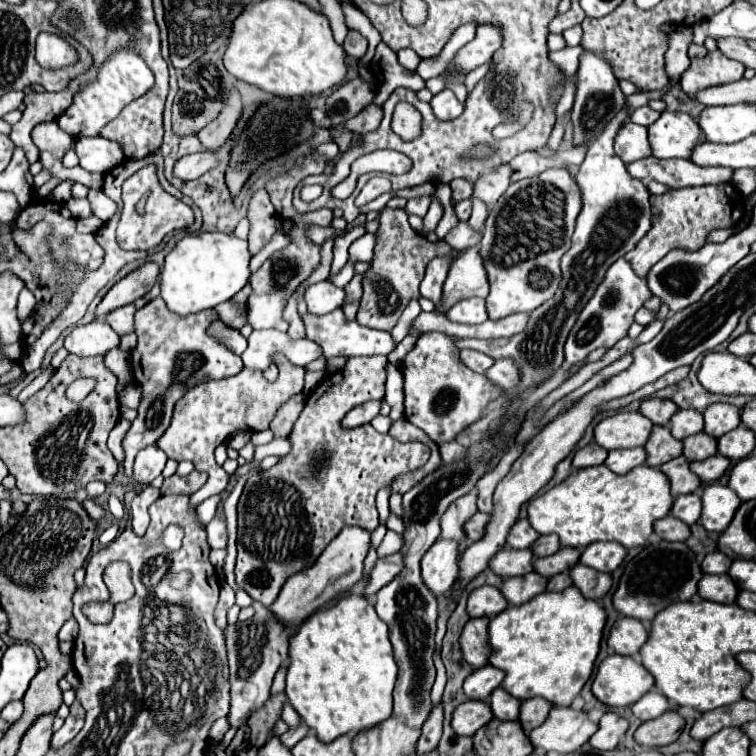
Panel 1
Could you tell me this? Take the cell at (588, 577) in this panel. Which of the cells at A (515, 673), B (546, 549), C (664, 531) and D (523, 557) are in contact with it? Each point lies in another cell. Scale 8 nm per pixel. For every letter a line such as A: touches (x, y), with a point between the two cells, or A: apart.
A: touches (584, 594)
B: apart
C: apart
D: apart

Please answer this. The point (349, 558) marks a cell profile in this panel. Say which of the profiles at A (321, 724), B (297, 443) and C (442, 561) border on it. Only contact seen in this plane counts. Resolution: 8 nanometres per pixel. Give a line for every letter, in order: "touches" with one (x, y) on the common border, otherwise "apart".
A: touches (323, 607)
B: touches (319, 555)
C: apart

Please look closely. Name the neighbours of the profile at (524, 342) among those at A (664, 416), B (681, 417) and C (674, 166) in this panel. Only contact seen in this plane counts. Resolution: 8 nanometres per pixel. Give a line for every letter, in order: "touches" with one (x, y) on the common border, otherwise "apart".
A: apart
B: apart
C: touches (634, 176)

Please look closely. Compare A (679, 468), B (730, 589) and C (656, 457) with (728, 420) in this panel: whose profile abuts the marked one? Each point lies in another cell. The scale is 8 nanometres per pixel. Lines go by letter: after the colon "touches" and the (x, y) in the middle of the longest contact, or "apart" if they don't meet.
A: apart
B: apart
C: apart

